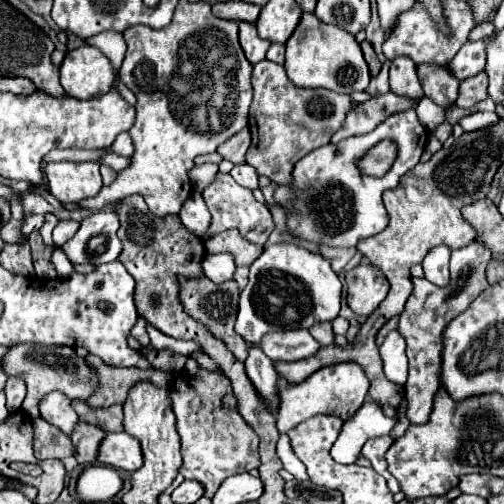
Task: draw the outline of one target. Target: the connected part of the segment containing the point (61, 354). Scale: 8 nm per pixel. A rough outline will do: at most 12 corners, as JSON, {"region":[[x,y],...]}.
{"region":[[17,344],[3,356],[21,376],[21,408],[39,416],[53,390],[87,400],[93,370],[69,346]]}

